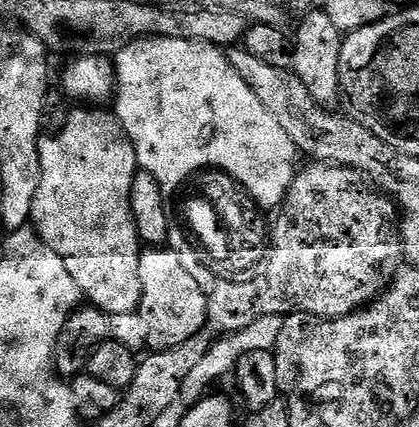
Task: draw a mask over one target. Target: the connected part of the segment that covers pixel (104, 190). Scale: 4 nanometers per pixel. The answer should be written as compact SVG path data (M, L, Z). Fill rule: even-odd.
M101 108L74 109L64 126L52 136L41 139L41 179L33 201L32 229L67 264L67 272L79 284L82 295L98 310L110 316L138 313L143 284L139 276L139 260L143 243L137 234L131 212L131 184L139 169L137 153L117 120L116 113L104 114Z

